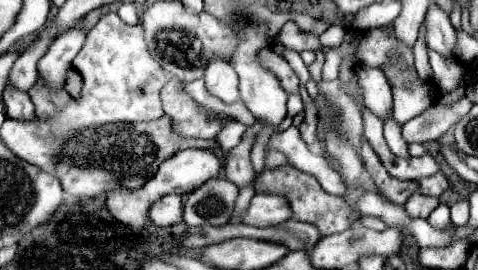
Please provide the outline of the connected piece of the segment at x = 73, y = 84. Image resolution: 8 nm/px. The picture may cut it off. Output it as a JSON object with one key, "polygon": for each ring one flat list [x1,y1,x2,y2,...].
{"polygon":[[69,70,67,72,67,92,71,96,77,96,79,90,81,90,81,76,75,74,75,70]]}

